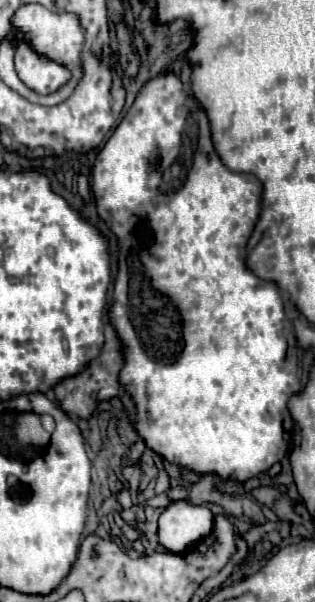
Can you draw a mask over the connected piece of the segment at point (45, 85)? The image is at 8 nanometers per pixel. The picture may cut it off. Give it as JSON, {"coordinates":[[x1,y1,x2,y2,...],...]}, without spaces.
{"coordinates":[[20,45,16,51,16,71,20,79,36,93,52,93,70,79,68,69,38,57,28,45]]}

